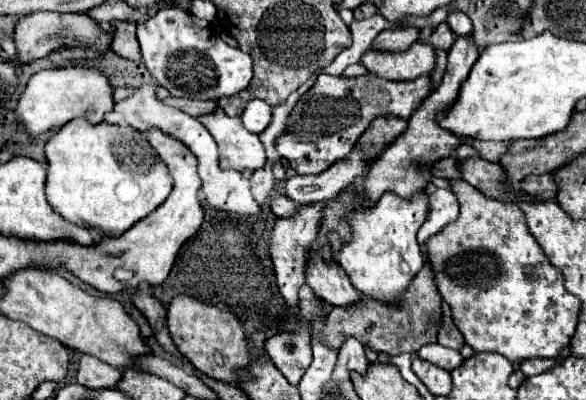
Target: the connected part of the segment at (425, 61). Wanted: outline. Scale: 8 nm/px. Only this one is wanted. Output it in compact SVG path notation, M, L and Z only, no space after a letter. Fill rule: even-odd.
M414 43L406 51L376 51L368 49L360 63L382 79L408 81L428 75L436 65L434 47L428 43Z

